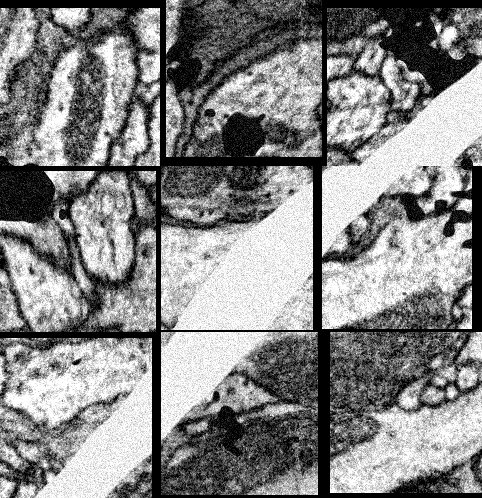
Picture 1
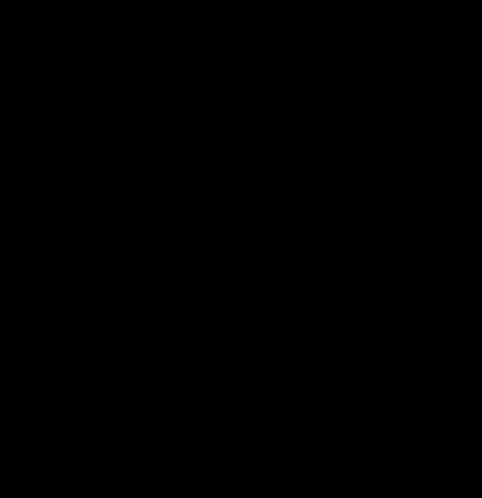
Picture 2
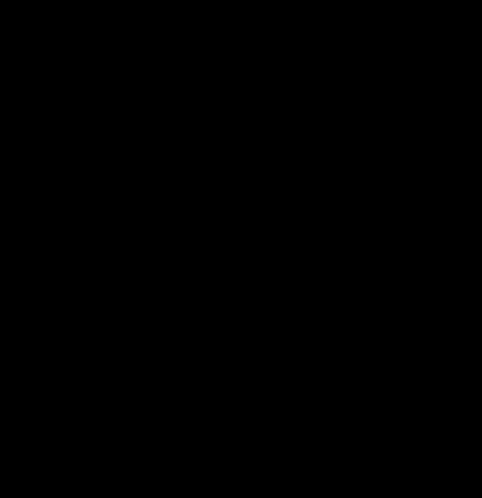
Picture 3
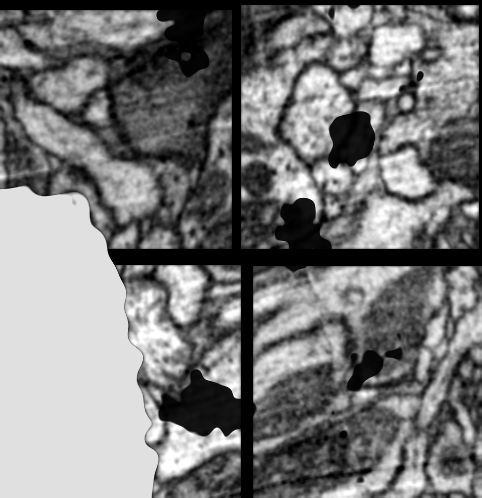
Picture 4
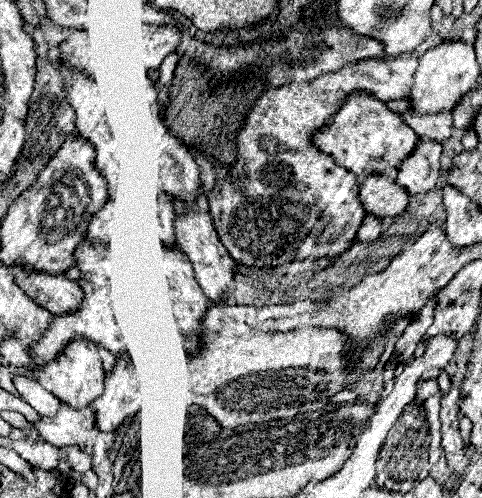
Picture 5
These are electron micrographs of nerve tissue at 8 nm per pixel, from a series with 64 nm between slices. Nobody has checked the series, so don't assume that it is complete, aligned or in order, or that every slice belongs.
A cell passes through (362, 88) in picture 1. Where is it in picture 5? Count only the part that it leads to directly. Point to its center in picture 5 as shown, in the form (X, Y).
(368, 138)

